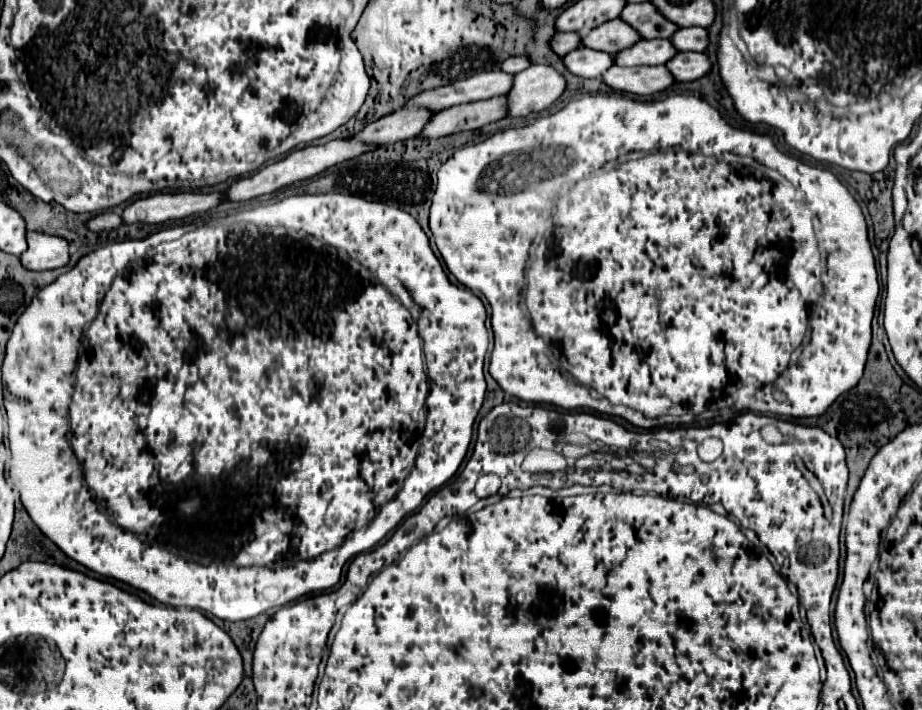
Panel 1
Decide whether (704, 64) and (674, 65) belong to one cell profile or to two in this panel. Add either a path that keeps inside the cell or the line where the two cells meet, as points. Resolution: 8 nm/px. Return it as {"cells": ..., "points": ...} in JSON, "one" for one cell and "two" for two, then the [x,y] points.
{"cells":"one","points":[[689,65]]}

